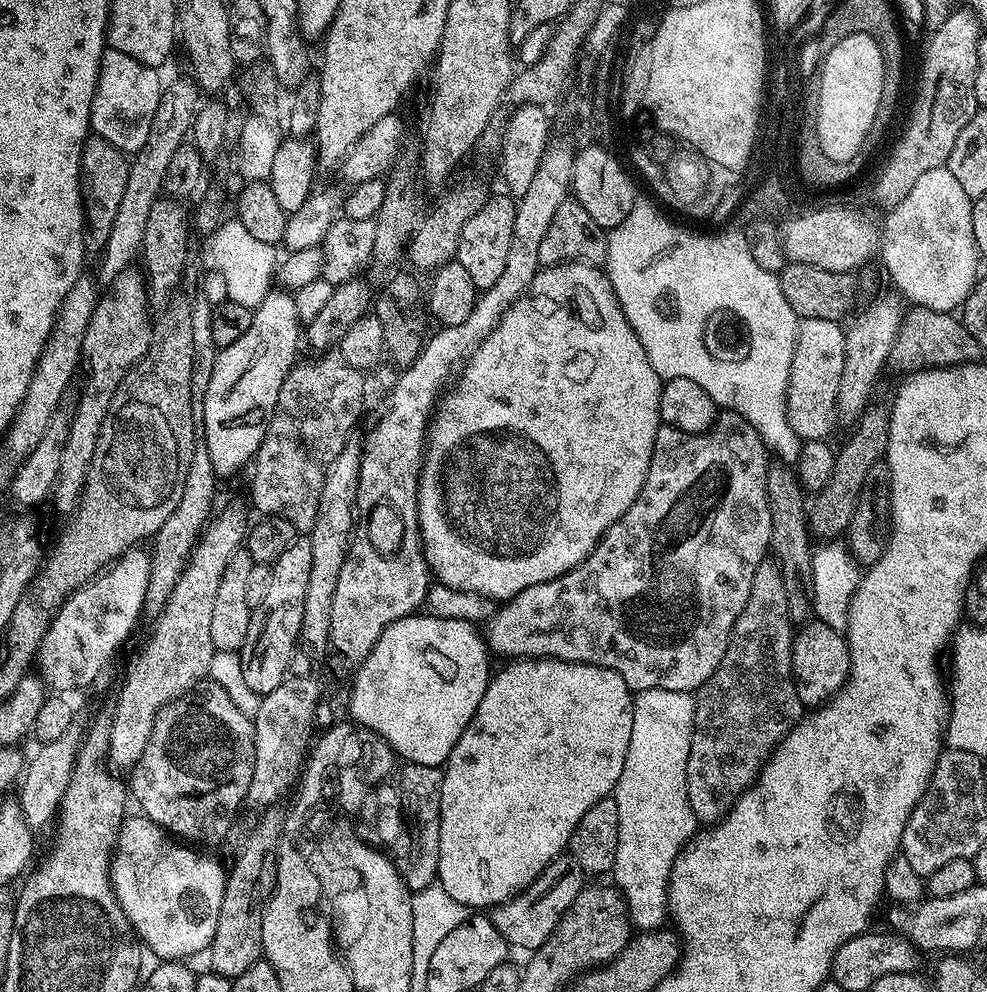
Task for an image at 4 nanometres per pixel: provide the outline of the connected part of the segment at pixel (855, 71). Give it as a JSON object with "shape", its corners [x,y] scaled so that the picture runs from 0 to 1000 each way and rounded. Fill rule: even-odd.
{"shape":[[[861,34],[861,38],[853,38],[849,46],[836,58],[835,69],[835,105],[831,105],[831,137],[835,137],[835,150],[839,157],[854,159],[863,157],[867,149],[886,127],[886,115],[890,115],[890,103],[894,103],[894,87],[896,86],[896,64],[894,50],[890,50],[890,42],[877,34]]]}

